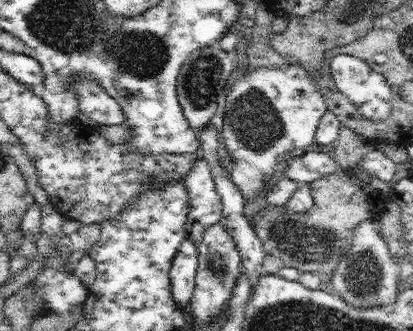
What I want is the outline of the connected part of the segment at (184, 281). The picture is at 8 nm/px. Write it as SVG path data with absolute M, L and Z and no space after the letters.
M186 238L179 247L170 267L170 279L174 301L184 309L191 301L196 287L199 250L196 243Z

